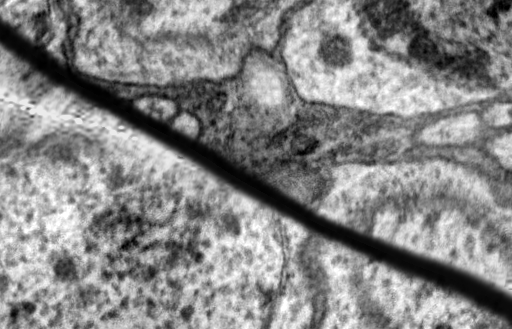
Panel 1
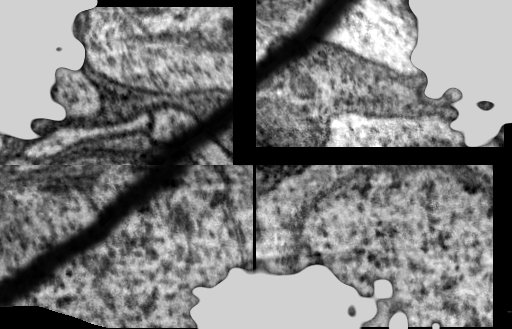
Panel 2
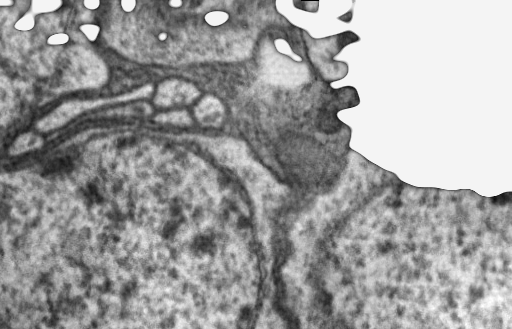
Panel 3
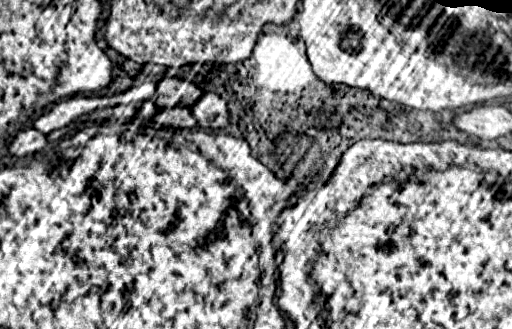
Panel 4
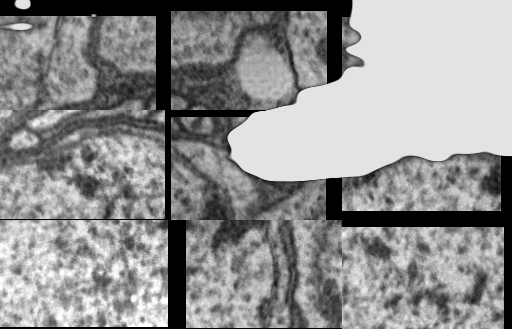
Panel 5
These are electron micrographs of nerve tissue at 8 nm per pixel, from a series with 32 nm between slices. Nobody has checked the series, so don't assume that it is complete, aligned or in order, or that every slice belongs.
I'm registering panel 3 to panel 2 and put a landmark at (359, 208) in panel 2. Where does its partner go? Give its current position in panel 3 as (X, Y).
(390, 224)

